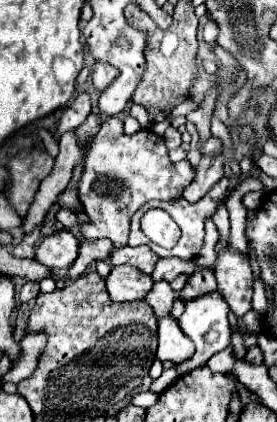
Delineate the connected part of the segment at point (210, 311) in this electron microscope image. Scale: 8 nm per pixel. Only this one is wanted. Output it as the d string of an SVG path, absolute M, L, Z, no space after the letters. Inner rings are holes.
M217 292L213 296L201 296L201 300L185 304L185 312L179 318L179 328L183 330L185 336L193 340L197 348L195 356L191 358L195 368L207 364L207 360L215 352L223 350L231 342L227 314L229 308L225 308L225 302L221 300L221 296L217 296Z

